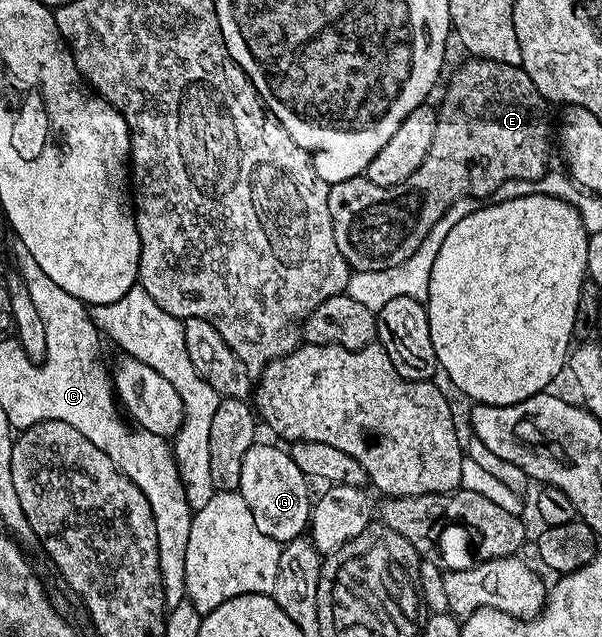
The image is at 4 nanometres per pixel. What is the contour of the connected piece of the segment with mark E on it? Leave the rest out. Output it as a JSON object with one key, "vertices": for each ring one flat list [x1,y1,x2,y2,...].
{"vertices":[[467,57,464,60,464,63,452,73,451,80,447,83,447,92,443,95,443,104,438,104,437,107,437,122,433,129,433,145,416,171,409,173,409,177,405,177,405,181,401,181,392,187,373,185,373,181,369,181,363,175,353,177,349,181,332,183,328,186,329,217,333,221,333,237,337,241,337,249,341,249,341,257,345,257,345,261,350,265,352,271,393,269,393,265,401,265,401,261,409,258,421,245,421,241,425,241,425,237,429,237,429,229,433,229,433,225,437,225,437,221,441,221,441,217,445,217,445,213,449,209,449,205,453,205,453,201,464,197,483,201,494,196,495,191,501,189,501,185,505,185,505,181,510,179,539,179,547,174,549,170,547,162,551,159,551,147,553,151,553,123,552,120,551,123,547,120,548,100,543,98,543,94,537,89,537,85,533,85,529,73,525,73,522,65,514,67,501,61,474,57]]}

